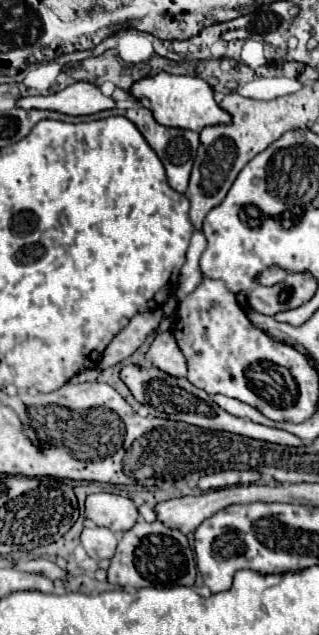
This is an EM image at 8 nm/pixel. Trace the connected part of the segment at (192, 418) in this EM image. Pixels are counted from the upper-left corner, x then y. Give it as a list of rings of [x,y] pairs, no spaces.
[[[131,364],[131,366],[125,366],[121,370],[121,380],[129,386],[131,394],[141,404],[149,406],[149,412],[153,416],[169,418],[169,420],[181,420],[181,422],[187,422],[187,424],[193,424],[199,428],[209,428],[209,430],[225,430],[225,432],[233,432],[233,434],[263,440],[263,442],[273,442],[273,444],[283,444],[283,446],[303,446],[303,440],[297,438],[295,434],[291,434],[287,430],[279,430],[279,428],[269,428],[269,426],[251,422],[247,418],[231,416],[229,412],[221,410],[215,402],[213,402],[213,412],[211,412],[211,396],[207,392],[201,392],[193,384],[189,384],[187,378],[171,378],[153,366],[151,368],[139,368],[139,366]]]

